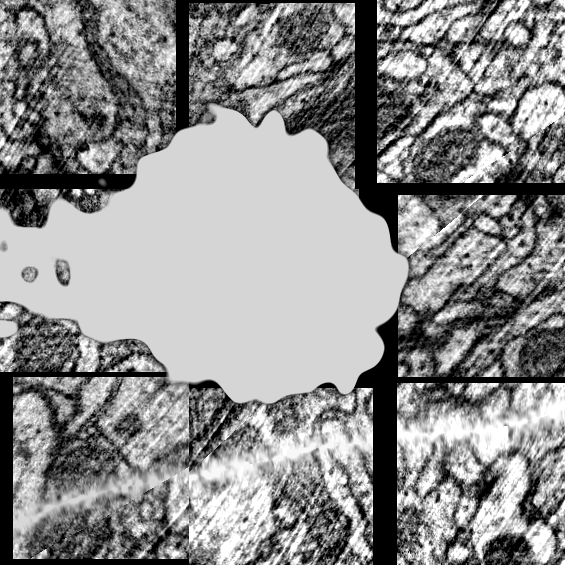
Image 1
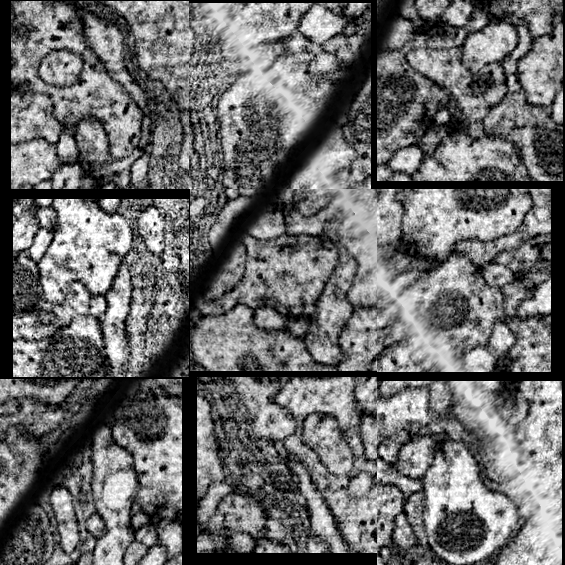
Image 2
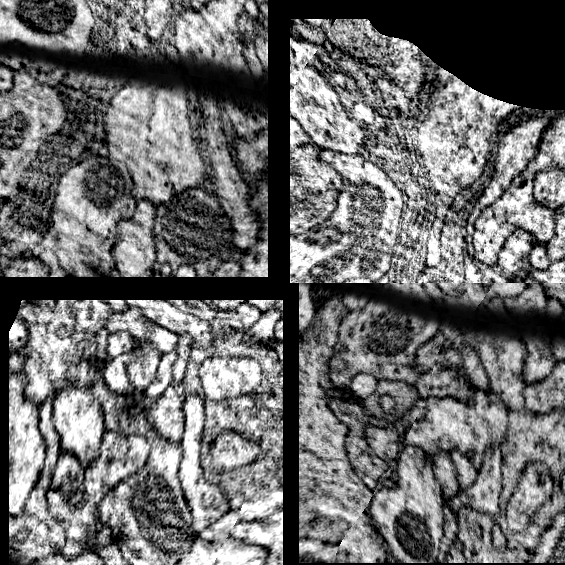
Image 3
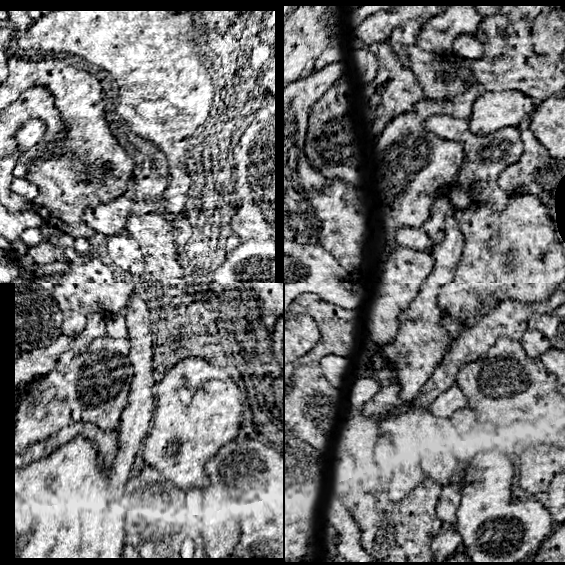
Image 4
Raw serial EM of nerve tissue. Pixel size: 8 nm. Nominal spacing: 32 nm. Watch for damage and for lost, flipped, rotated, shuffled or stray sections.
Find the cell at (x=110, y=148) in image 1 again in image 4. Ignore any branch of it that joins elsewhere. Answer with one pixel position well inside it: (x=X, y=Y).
(x=108, y=219)

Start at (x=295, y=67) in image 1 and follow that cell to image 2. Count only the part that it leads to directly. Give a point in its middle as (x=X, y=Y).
(x=321, y=24)

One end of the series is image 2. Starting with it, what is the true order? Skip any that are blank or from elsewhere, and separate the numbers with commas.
2, 3, 4, 1

